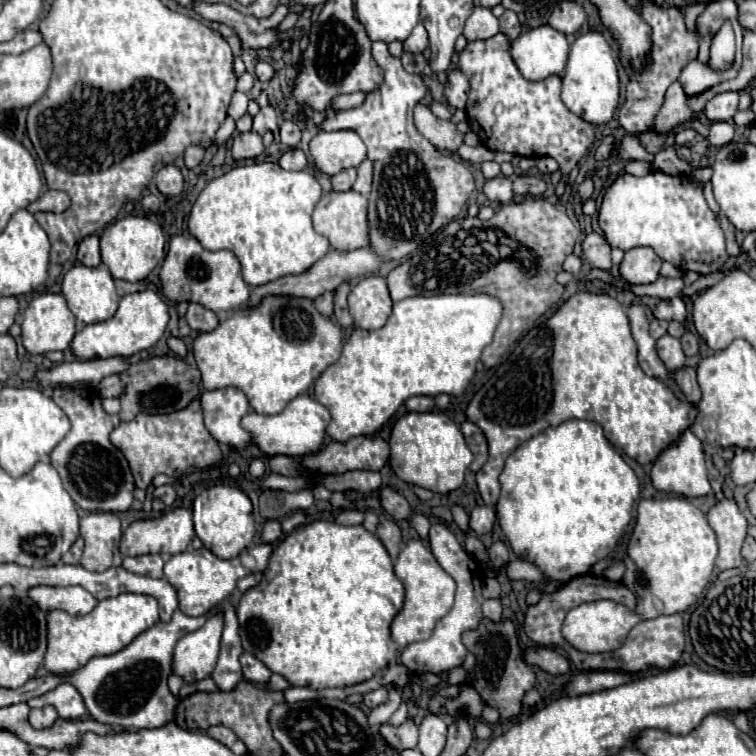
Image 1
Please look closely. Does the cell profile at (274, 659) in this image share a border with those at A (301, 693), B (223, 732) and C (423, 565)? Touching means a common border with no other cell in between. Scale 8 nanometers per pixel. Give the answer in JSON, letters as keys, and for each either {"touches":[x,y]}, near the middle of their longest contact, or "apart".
{"A":{"touches":[305,686]},"B":"apart","C":{"touches":[401,607]}}

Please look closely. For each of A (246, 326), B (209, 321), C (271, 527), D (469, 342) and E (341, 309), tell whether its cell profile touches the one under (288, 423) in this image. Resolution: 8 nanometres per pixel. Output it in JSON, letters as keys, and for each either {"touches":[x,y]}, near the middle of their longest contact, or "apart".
{"A":{"touches":[278,412]},"B":"apart","C":"apart","D":{"touches":[327,410]},"E":"apart"}

